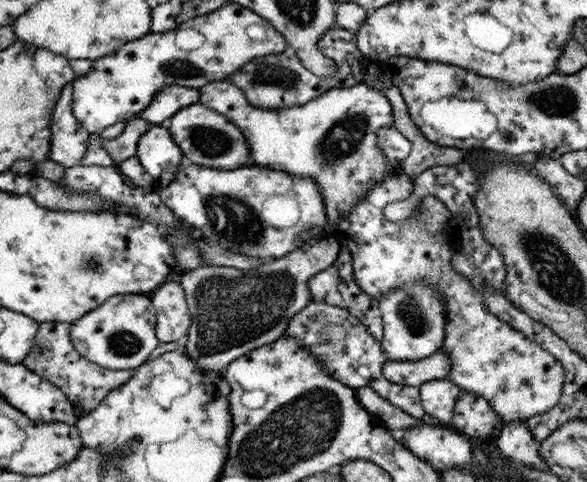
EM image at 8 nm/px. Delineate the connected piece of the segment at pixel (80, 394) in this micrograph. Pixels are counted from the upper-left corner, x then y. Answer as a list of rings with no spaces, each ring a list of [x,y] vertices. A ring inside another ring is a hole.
[[[67,322],[38,323],[28,359],[22,363],[22,366],[61,391],[71,403],[76,419],[79,419],[94,410],[111,390],[125,384],[131,378],[133,371],[107,370],[88,362],[77,353],[77,350],[73,349],[68,337],[69,327],[70,323]],[[35,347],[39,349],[39,352]]]

